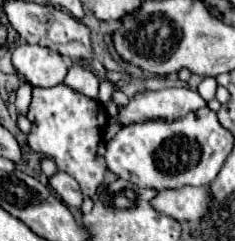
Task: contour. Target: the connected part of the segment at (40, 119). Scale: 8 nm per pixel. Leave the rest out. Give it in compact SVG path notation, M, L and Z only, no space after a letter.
M55 85L49 89L33 89L27 119L33 125L27 135L31 149L45 157L51 157L57 163L59 171L69 173L81 185L85 197L93 197L107 171L103 157L97 157L97 147L107 125L107 111L95 99L75 93L65 85Z

